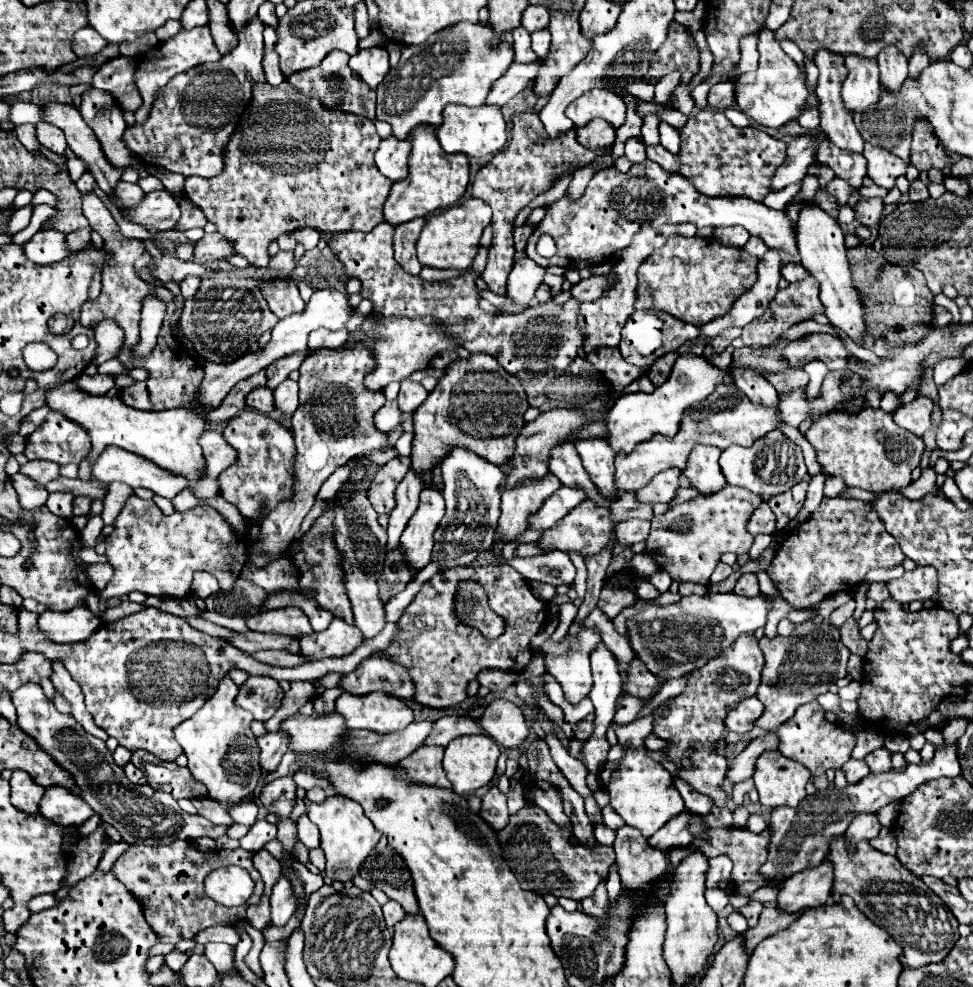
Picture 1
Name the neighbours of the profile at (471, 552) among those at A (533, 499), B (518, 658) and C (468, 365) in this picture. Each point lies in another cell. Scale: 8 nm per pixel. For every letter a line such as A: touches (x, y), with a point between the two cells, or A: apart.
A: touches (499, 515)
B: touches (452, 566)
C: touches (470, 450)

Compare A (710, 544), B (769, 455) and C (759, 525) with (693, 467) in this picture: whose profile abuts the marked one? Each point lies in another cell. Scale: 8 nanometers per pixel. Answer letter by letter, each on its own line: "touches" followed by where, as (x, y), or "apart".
A: touches (713, 491)
B: touches (720, 468)
C: apart

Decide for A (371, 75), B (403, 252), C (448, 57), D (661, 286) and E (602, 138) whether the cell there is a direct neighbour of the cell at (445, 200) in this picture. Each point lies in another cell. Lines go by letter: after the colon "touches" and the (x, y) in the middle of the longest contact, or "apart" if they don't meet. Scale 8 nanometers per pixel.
A: apart
B: touches (410, 220)
C: touches (419, 125)
D: apart
E: apart

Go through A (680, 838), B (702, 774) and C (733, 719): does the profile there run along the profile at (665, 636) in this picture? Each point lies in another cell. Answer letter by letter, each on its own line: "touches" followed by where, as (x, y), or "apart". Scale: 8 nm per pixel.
A: apart
B: touches (722, 651)
C: apart

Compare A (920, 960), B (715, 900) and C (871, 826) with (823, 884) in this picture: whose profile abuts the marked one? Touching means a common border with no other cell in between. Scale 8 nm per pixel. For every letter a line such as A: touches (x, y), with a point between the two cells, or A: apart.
A: touches (833, 875)
B: apart
C: apart

